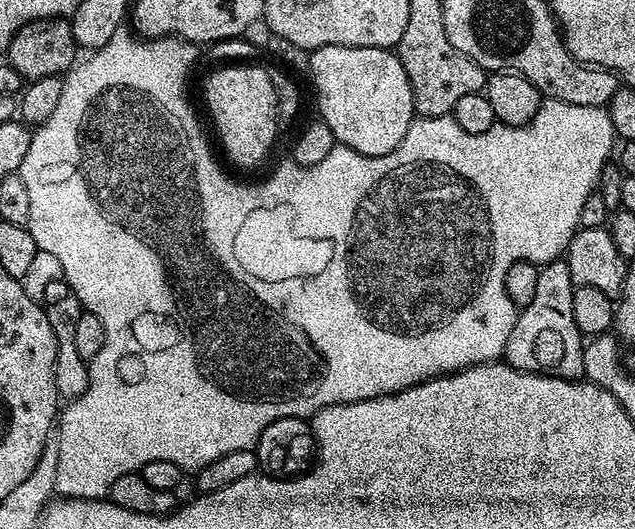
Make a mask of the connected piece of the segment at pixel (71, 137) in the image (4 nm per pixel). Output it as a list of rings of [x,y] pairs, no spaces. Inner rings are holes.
[[[119,26],[109,39],[109,45],[105,45],[99,51],[92,51],[86,56],[87,60],[76,62],[66,74],[62,76],[63,88],[61,89],[61,101],[57,101],[57,109],[49,113],[46,121],[32,134],[29,141],[29,153],[25,153],[25,161],[21,161],[18,174],[21,181],[25,181],[25,189],[29,193],[29,221],[27,230],[31,232],[36,248],[47,255],[52,255],[59,262],[62,278],[71,286],[71,291],[78,297],[84,311],[101,317],[101,325],[105,325],[105,345],[101,345],[101,353],[89,360],[89,389],[81,393],[81,397],[70,400],[62,408],[57,419],[57,438],[59,441],[59,452],[57,453],[57,481],[55,482],[55,495],[64,499],[102,499],[110,496],[113,481],[117,477],[125,477],[142,472],[149,461],[173,461],[184,473],[197,473],[209,461],[217,461],[217,457],[225,457],[225,453],[237,453],[237,449],[252,450],[255,443],[265,433],[265,425],[273,425],[281,417],[297,417],[307,419],[316,415],[322,407],[337,405],[338,403],[356,403],[357,401],[369,401],[373,397],[382,395],[395,395],[398,391],[409,389],[413,385],[423,383],[426,379],[434,379],[437,375],[450,375],[453,371],[463,371],[467,367],[475,367],[478,363],[490,363],[498,360],[503,354],[505,345],[509,341],[509,333],[513,333],[517,308],[515,302],[505,293],[505,273],[509,273],[509,265],[513,265],[518,259],[528,259],[529,262],[542,265],[552,263],[566,252],[567,246],[571,244],[571,238],[575,232],[580,230],[579,218],[581,217],[581,205],[589,201],[589,197],[599,186],[599,178],[604,167],[608,166],[607,159],[617,147],[617,136],[613,129],[613,121],[609,117],[606,107],[590,107],[589,105],[569,105],[565,101],[544,98],[543,104],[537,109],[537,113],[531,118],[530,123],[520,127],[505,127],[496,125],[490,127],[485,133],[465,133],[461,125],[451,115],[441,117],[429,117],[428,119],[416,117],[411,120],[409,133],[393,149],[384,155],[362,155],[353,149],[336,145],[327,157],[322,158],[317,165],[302,167],[301,165],[286,161],[268,177],[264,183],[234,183],[225,172],[219,168],[217,160],[211,156],[211,147],[191,112],[191,103],[187,100],[187,75],[189,69],[197,59],[196,44],[187,43],[182,39],[172,36],[163,36],[160,39],[146,40],[136,37],[134,32],[126,26]],[[379,239],[395,239],[395,248],[390,251],[385,244],[379,243]],[[351,271],[359,271],[360,283],[351,283]]]

